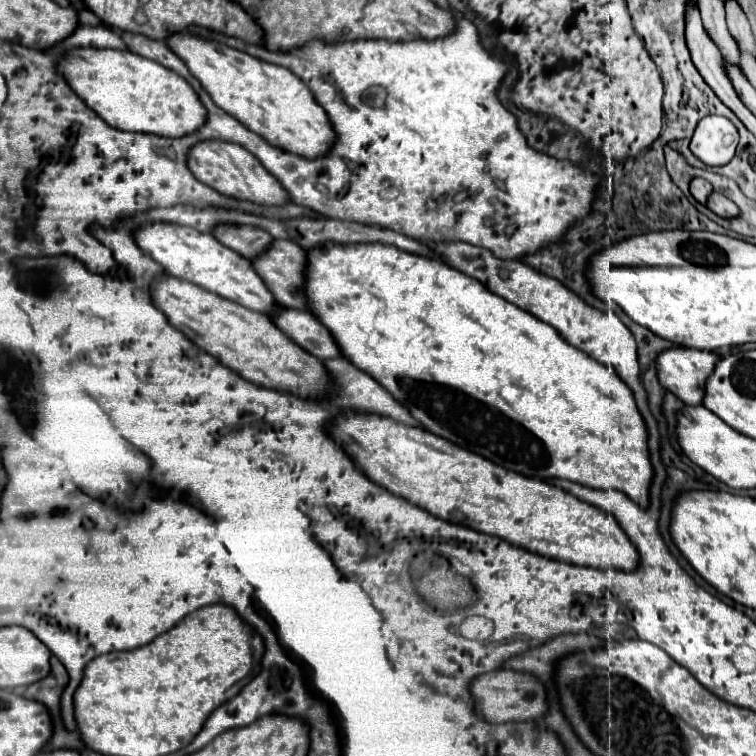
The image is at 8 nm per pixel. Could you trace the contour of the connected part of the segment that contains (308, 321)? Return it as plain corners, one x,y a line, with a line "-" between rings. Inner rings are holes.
285,308
283,312
279,312
273,318
273,322
291,340
295,340
303,350
317,356
319,360
341,358
341,350
339,350
333,334
313,314
305,314
303,310

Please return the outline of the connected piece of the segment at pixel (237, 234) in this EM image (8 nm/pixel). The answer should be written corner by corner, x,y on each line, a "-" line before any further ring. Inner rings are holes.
217,226
213,234
217,240
221,240
225,246
239,252
247,260
253,260
255,256
263,254
273,244
273,238
269,238
269,234
265,234
263,230
253,230
243,226
225,226
225,230

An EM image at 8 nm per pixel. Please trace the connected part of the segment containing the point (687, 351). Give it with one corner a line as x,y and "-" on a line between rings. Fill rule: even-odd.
671,348
657,358
661,384
689,406
701,406
705,398
705,382
721,360
715,352
693,348

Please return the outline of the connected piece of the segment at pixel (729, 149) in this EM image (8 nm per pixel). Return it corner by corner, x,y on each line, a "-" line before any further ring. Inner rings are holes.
705,116
691,138
691,152
707,166
727,164
735,156
739,132
723,116

